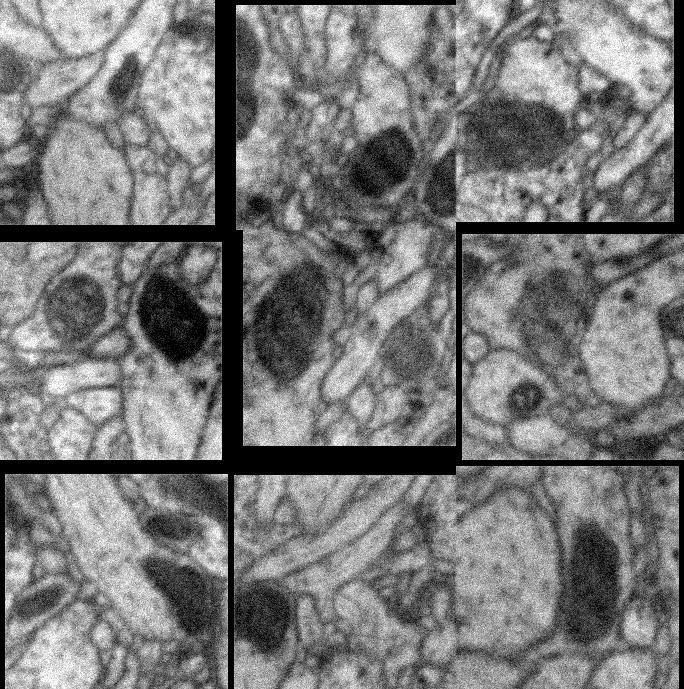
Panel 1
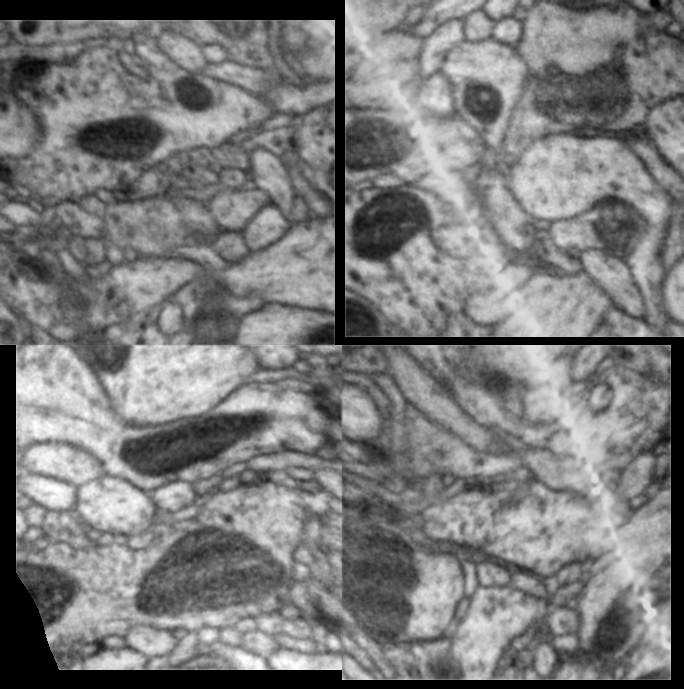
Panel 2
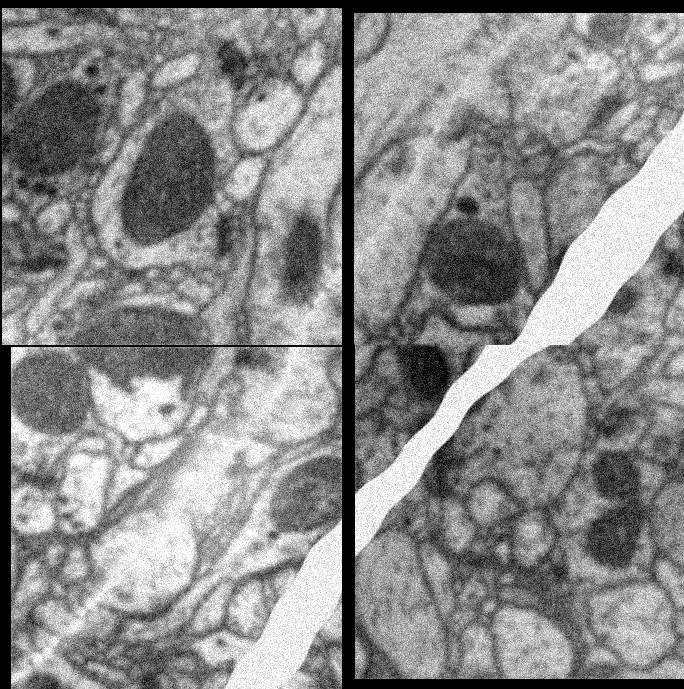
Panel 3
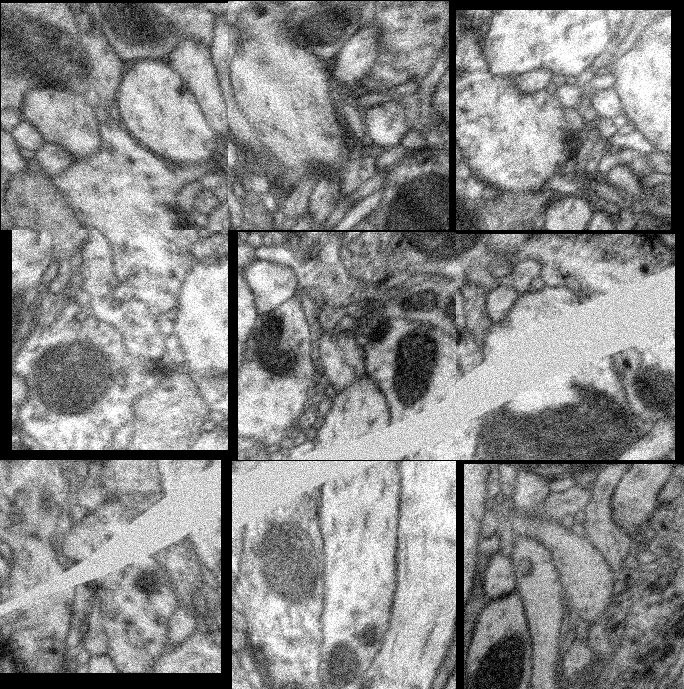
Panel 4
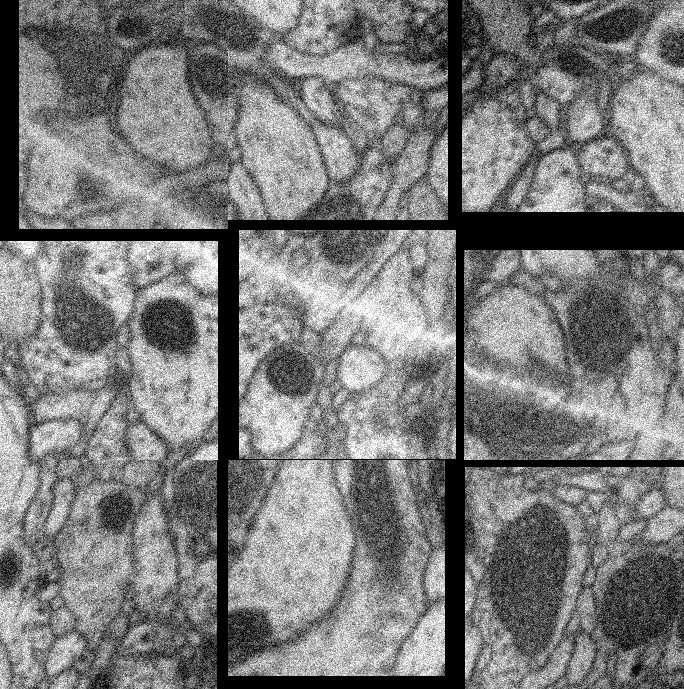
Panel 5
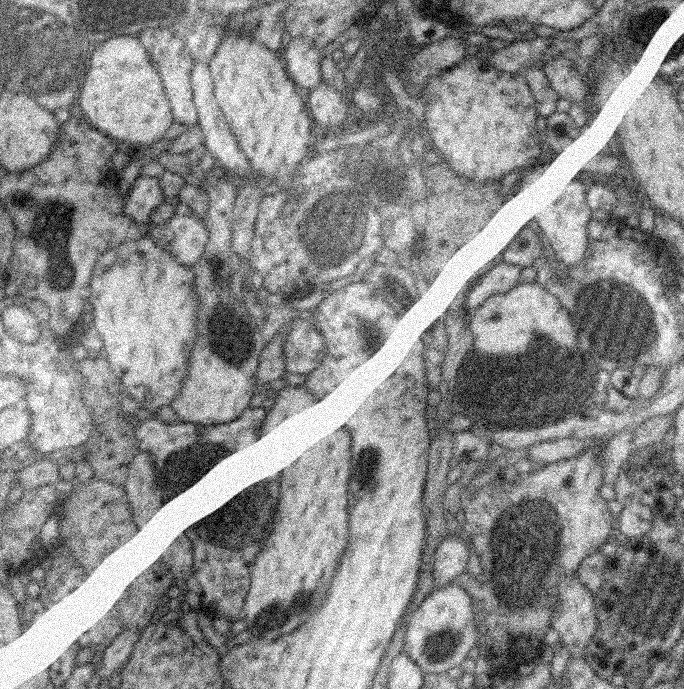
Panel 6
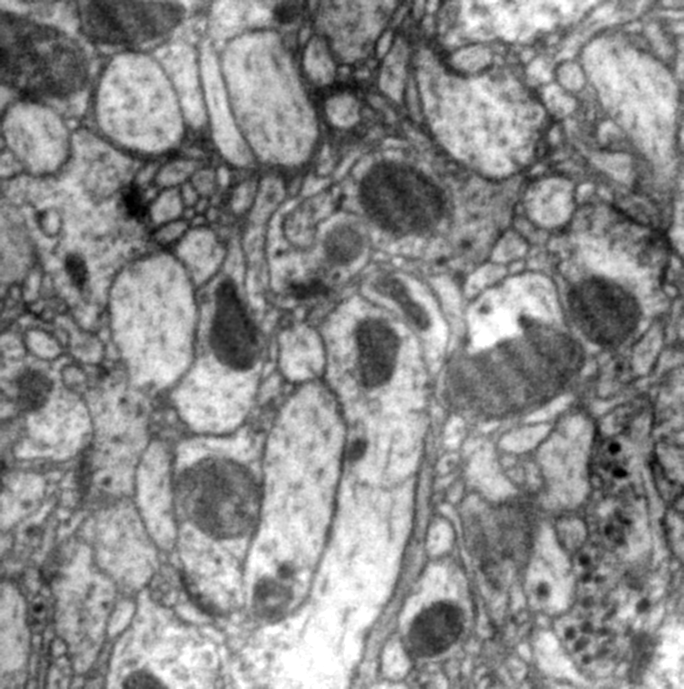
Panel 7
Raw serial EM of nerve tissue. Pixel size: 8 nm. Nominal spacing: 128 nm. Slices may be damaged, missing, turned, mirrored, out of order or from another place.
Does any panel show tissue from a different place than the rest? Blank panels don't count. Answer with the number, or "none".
none

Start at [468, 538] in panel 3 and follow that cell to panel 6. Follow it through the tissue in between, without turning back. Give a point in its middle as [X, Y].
[220, 368]

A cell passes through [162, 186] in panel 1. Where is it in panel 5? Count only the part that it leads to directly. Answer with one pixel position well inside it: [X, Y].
[340, 157]

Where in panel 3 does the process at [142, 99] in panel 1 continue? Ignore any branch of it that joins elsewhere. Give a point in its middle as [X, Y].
[247, 613]

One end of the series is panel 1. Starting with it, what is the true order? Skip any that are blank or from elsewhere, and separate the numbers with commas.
1, 2, 5, 3, 6, 7, 4

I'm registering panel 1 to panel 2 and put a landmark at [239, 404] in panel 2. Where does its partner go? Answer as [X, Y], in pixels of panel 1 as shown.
[561, 497]

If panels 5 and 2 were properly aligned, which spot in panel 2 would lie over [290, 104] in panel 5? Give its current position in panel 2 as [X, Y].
[612, 317]

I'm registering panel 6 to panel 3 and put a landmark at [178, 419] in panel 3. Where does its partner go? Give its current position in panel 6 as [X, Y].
[485, 313]

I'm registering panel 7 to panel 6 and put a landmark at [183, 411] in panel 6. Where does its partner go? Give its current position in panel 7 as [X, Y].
[195, 423]

